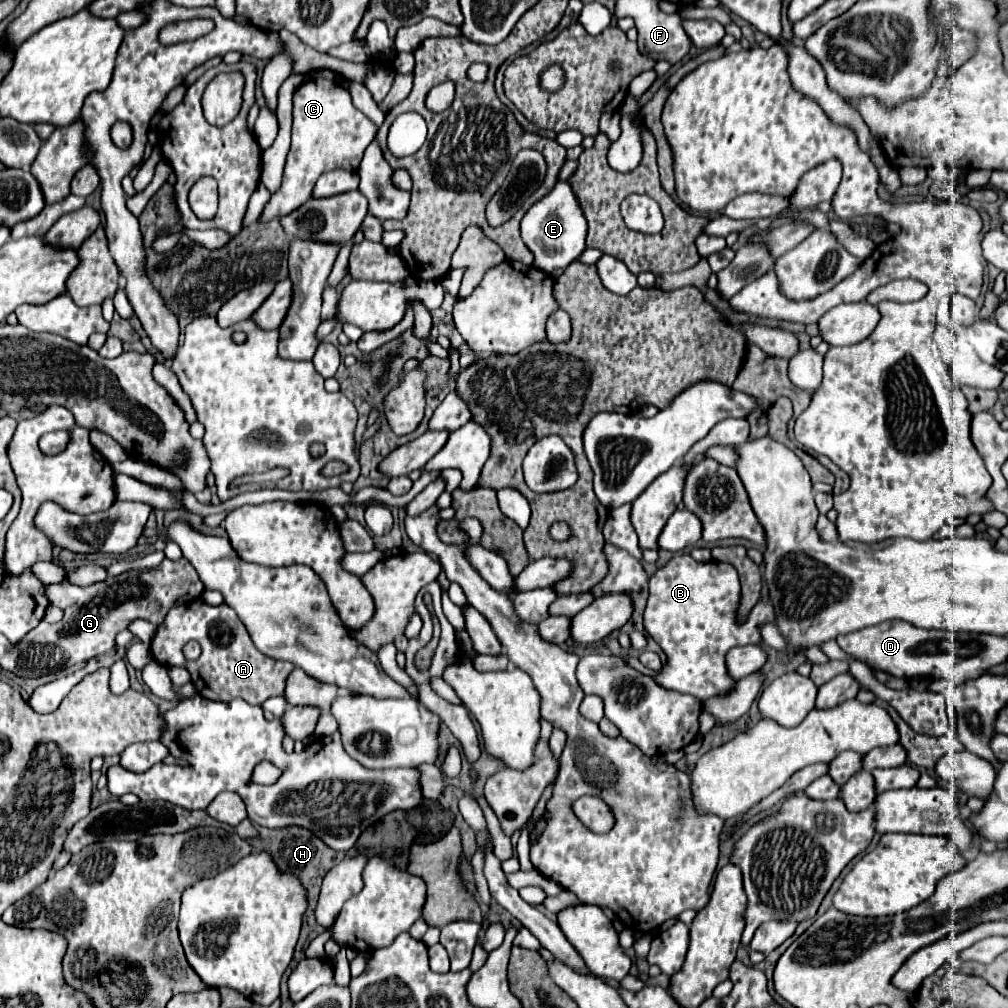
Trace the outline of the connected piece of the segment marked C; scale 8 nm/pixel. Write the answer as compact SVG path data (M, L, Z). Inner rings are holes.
M307 79L293 93L293 131L291 131L291 149L287 153L283 185L277 193L271 195L269 203L263 209L261 219L271 221L279 219L301 207L311 195L317 179L333 169L357 171L363 151L375 139L377 127L353 107L349 91L329 79Z

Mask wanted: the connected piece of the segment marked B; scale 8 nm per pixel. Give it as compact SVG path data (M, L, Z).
M675 555L649 579L649 599L643 615L647 633L663 647L667 665L655 681L667 689L689 693L701 701L727 693L733 679L727 675L725 653L737 645L761 643L757 625L773 621L773 605L763 597L743 623L737 621L741 585L738 572L729 563L699 563L691 555Z

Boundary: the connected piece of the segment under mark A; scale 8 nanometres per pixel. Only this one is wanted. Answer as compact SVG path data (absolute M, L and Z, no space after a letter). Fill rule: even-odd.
M195 601L195 603L173 607L167 613L165 623L157 629L153 637L151 653L165 667L173 667L173 665L187 667L191 673L195 691L201 697L207 697L213 701L231 701L241 698L254 706L261 706L265 699L273 695L282 695L285 679L295 667L293 663L271 659L261 651L257 651L245 625L237 619L235 611L225 603L211 606ZM213 633L217 633L217 659L213 659ZM193 639L201 645L201 657L197 661L185 661L183 645Z

